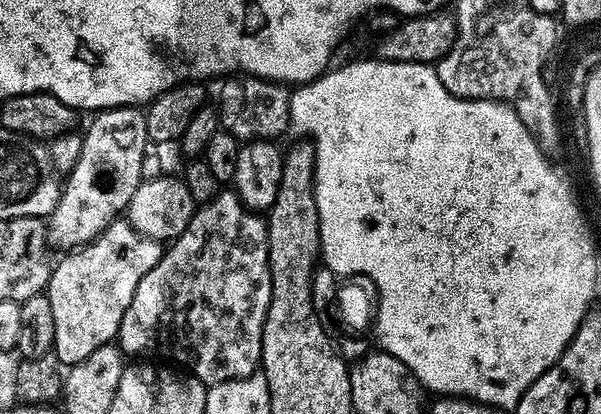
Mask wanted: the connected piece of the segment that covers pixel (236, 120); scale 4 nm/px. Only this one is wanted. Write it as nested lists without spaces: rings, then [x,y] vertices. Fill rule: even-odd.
[[[232,74],[223,81],[220,88],[220,114],[221,129],[241,142],[253,140],[275,141],[275,136],[289,131],[288,115],[290,114],[290,92],[283,84],[274,80],[264,80],[260,76],[247,74]],[[225,83],[225,84],[224,84]]]

